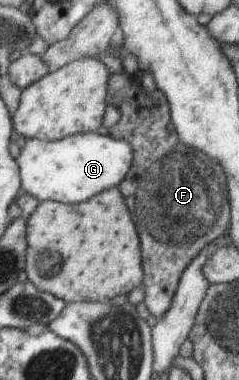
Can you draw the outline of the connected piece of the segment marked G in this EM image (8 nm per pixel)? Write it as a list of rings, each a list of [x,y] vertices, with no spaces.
[[[100,132],[82,133],[56,141],[28,139],[18,158],[23,190],[38,200],[82,204],[94,196],[120,187],[135,164],[135,145]]]

